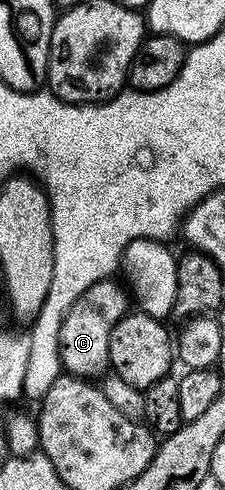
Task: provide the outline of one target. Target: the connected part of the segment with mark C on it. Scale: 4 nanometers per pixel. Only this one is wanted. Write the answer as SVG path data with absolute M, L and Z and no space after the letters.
M109 278L89 285L89 289L85 289L85 293L73 301L69 313L65 313L59 334L59 352L66 374L91 381L96 378L94 375L102 376L108 370L109 337L117 321L129 311L128 288L122 282L115 282L114 278Z

